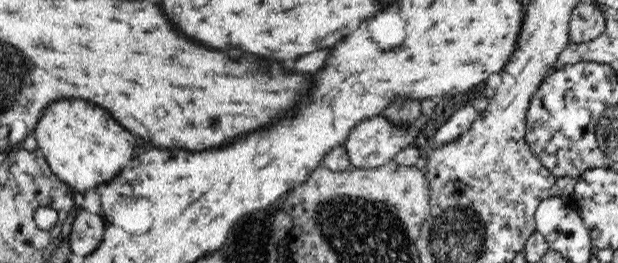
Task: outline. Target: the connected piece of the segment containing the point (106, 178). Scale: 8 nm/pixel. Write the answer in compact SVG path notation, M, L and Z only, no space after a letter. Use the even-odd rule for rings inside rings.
M57 100L37 121L35 137L51 170L73 188L77 196L108 183L133 158L135 136L121 128L105 108L87 100Z

